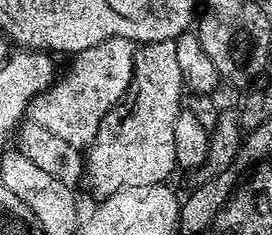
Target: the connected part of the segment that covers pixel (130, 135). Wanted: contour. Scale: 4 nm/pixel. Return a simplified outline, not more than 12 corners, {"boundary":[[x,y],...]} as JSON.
{"boundary":[[172,39],[136,48],[83,159],[96,197],[178,170]]}

